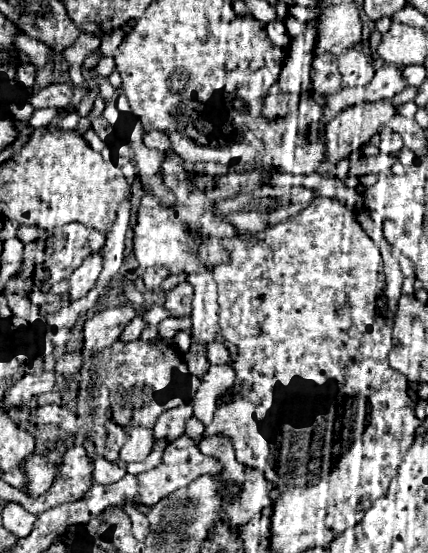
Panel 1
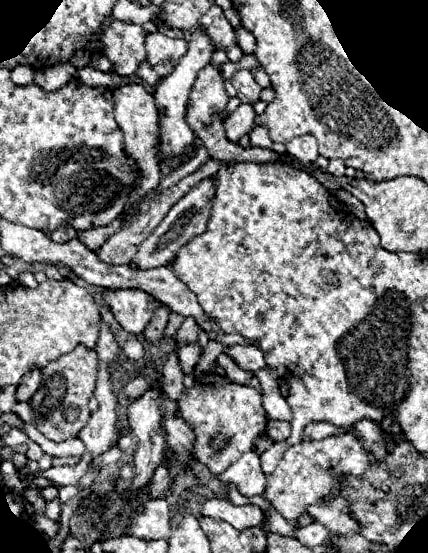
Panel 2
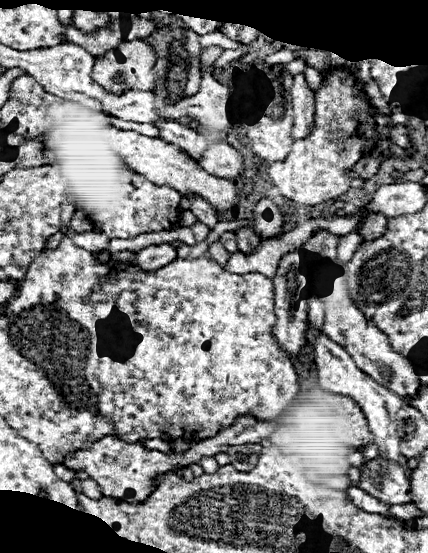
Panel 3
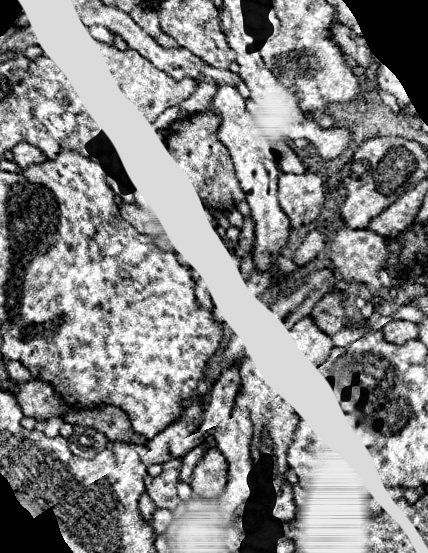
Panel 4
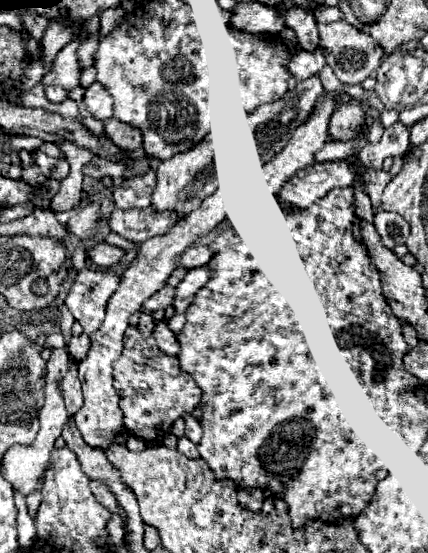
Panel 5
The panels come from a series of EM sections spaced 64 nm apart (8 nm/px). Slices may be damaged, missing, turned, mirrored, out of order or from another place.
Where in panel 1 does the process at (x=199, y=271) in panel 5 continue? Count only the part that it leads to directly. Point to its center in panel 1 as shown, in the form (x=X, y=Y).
(x=179, y=299)

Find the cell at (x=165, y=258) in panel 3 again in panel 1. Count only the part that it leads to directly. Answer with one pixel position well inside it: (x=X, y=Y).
(x=218, y=355)

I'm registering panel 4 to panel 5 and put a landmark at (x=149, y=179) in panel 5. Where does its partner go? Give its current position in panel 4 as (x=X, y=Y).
(x=333, y=323)

